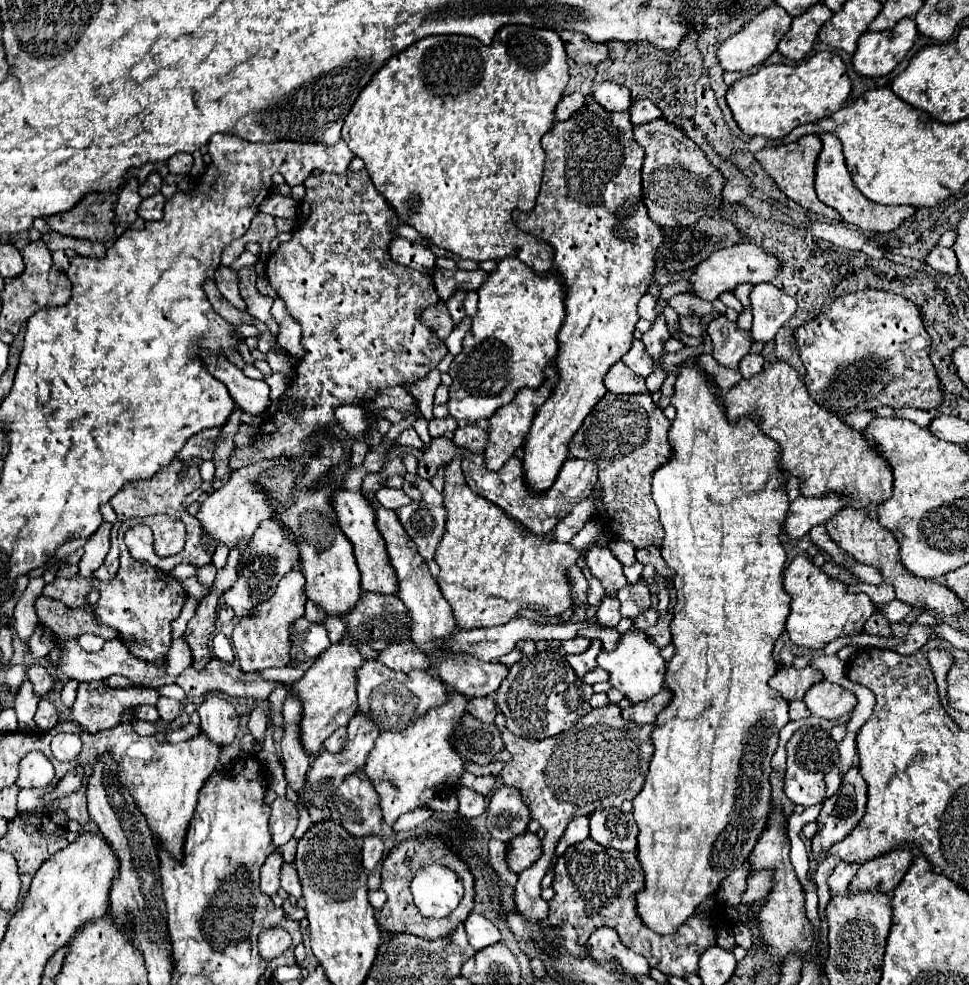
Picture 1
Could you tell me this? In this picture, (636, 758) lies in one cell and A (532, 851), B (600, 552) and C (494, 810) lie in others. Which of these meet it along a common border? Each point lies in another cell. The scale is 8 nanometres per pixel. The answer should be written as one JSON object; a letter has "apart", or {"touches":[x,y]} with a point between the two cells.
{"A":{"touches":[535,860]},"B":"apart","C":{"touches":[522,796]}}

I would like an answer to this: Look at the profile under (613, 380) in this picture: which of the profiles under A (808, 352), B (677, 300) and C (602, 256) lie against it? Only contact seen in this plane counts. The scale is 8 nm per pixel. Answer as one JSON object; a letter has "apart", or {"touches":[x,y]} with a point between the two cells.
{"A":"apart","B":"apart","C":{"touches":[606,373]}}

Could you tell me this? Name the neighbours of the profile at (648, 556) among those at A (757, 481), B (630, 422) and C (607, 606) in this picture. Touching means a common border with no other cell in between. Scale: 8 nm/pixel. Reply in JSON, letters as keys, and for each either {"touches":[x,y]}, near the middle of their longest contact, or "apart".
{"A":{"touches":[667,566]},"B":{"touches":[649,546]},"C":"apart"}

